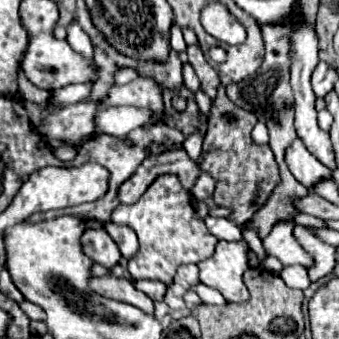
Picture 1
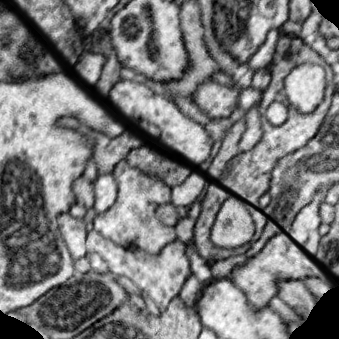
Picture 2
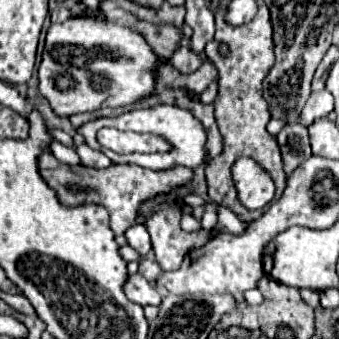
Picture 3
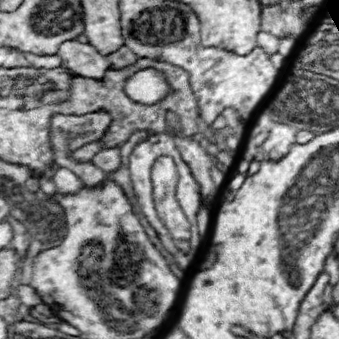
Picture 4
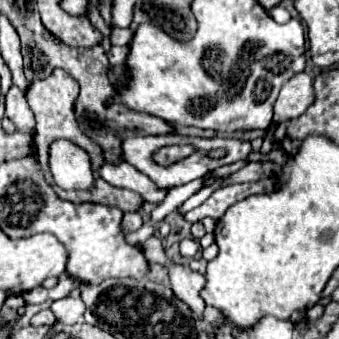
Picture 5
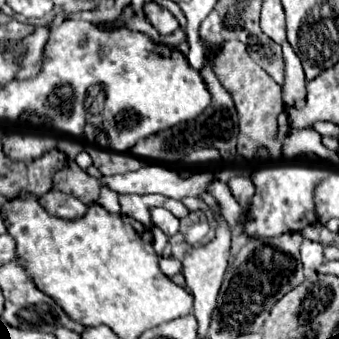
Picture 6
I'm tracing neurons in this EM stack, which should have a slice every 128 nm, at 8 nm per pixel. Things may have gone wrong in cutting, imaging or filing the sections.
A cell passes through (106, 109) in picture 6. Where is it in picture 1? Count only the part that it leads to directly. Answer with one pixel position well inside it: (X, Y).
(51, 65)

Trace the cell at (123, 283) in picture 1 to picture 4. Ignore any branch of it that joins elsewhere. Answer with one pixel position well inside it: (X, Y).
(280, 136)

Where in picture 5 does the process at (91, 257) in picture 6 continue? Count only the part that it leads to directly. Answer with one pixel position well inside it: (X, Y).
(275, 251)

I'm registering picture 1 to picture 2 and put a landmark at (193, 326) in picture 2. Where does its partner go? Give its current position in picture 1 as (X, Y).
(279, 283)

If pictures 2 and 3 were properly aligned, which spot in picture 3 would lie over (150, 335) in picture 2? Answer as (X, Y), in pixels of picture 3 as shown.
(248, 322)

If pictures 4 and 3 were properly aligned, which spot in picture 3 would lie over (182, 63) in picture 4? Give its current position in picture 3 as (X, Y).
(276, 206)

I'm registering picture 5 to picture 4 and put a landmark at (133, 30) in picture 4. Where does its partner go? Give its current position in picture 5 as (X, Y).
(11, 168)

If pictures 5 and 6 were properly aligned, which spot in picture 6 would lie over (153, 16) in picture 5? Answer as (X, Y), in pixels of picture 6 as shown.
(126, 32)

